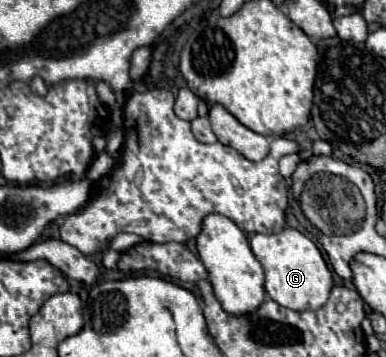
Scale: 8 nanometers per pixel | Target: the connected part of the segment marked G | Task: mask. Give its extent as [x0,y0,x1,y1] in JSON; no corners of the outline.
[250,227,332,311]

